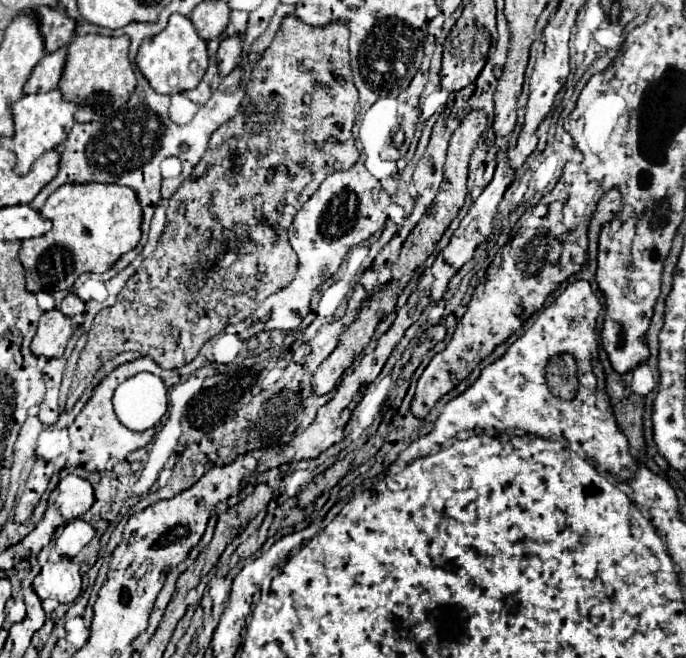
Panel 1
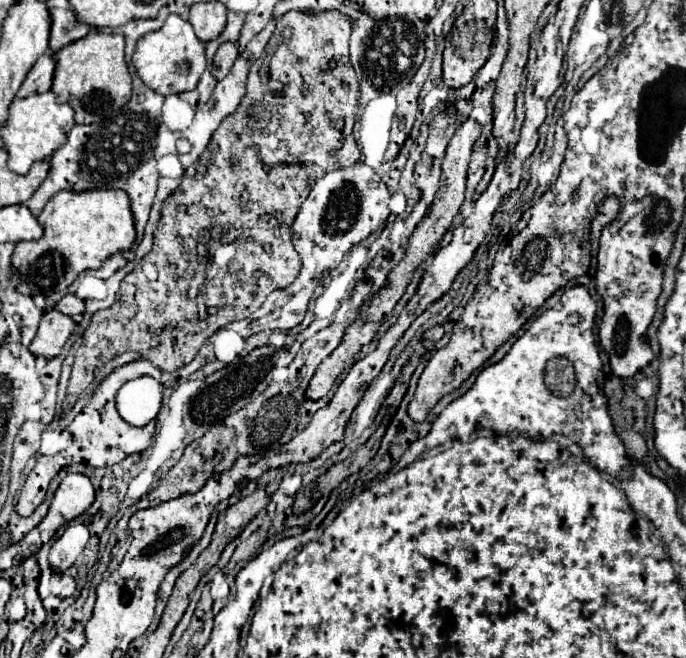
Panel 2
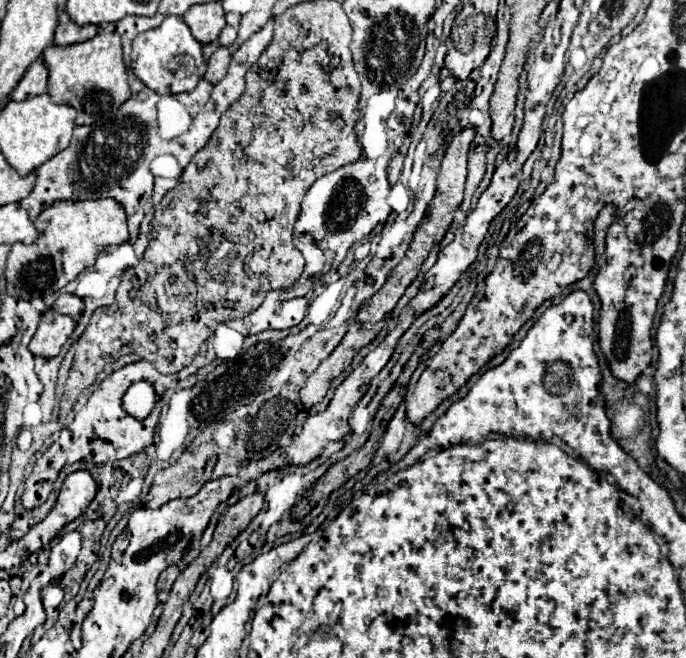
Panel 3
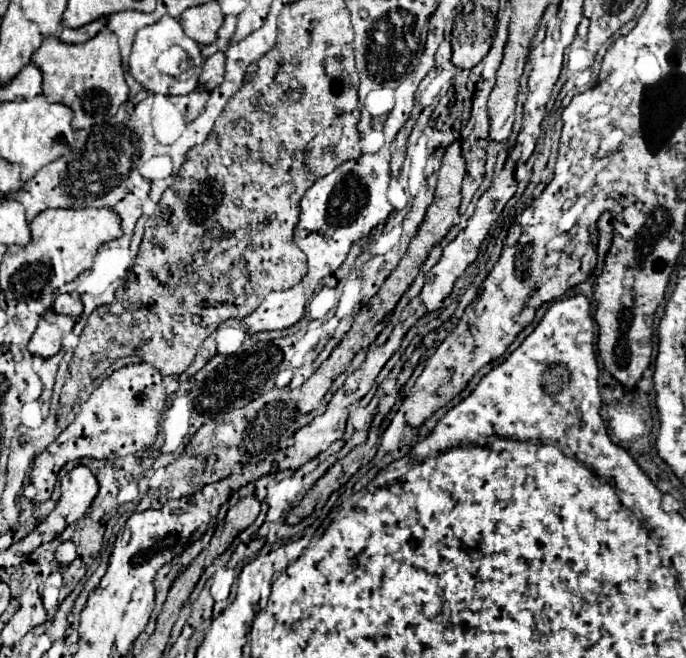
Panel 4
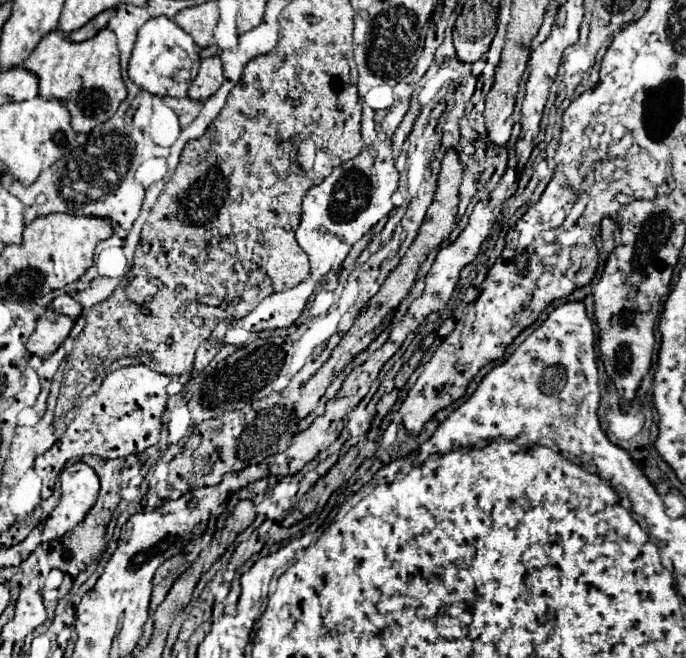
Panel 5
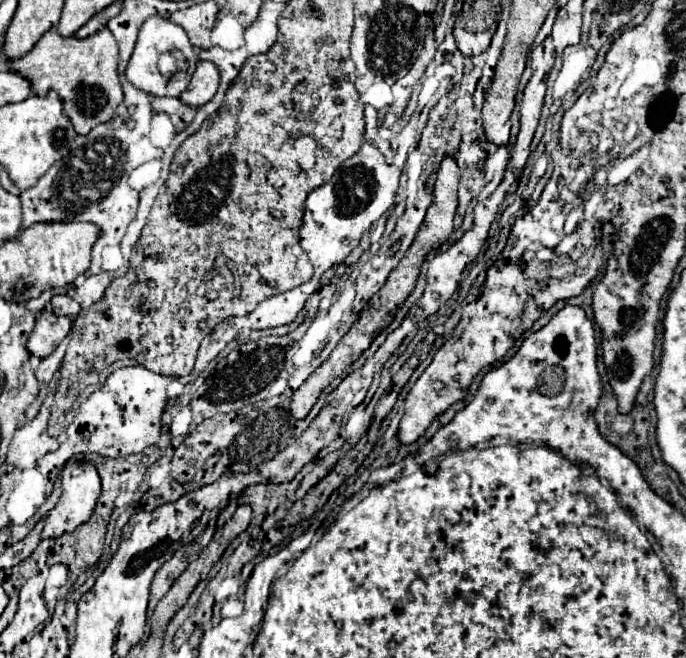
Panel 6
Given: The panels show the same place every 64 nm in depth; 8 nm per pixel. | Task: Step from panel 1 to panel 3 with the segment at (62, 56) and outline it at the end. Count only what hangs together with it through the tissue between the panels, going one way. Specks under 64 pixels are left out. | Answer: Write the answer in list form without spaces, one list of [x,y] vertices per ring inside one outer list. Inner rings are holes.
[[[42,60],[32,62],[28,70],[24,72],[24,78],[20,80],[20,86],[8,94],[8,100],[24,100],[28,96],[38,96],[46,92],[46,82],[48,82],[48,70]]]

